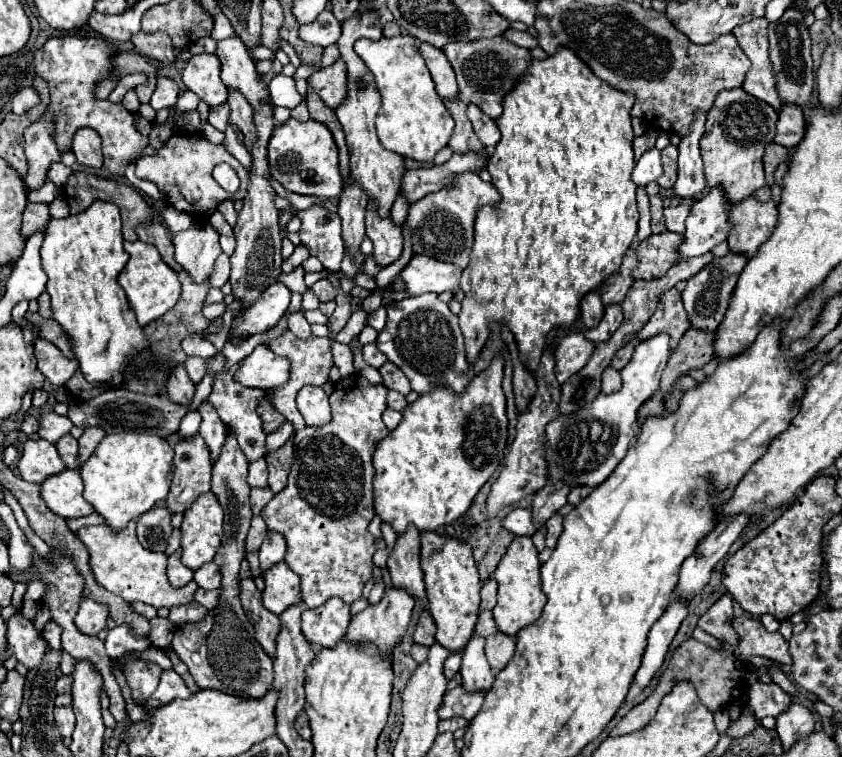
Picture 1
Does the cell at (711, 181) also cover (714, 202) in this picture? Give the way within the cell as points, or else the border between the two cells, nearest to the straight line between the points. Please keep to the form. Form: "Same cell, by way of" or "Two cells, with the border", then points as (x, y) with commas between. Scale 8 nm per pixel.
Two cells, with the border (686, 220), (692, 206), (715, 187), (718, 187), (724, 193), (727, 201), (732, 205)

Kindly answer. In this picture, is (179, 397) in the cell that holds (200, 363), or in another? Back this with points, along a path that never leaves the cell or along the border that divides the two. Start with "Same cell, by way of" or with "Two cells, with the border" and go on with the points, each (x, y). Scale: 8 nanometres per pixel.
Two cells, with the border (184, 364), (186, 365), (186, 370), (188, 376), (190, 377), (190, 380), (192, 380), (192, 382), (194, 382), (195, 385)

